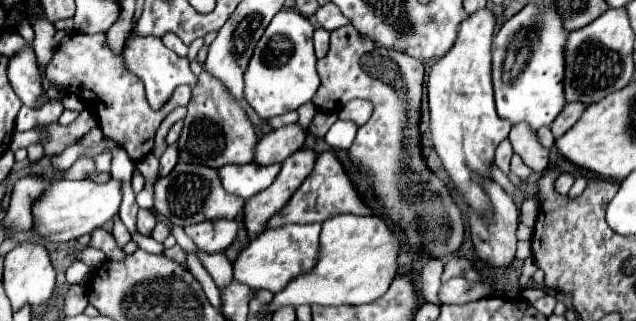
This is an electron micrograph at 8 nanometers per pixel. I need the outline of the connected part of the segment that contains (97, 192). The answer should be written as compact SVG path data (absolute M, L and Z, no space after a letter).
M111 177L107 183L95 183L89 179L53 181L49 189L33 203L33 229L45 241L73 241L85 233L93 233L97 227L105 225L105 221L111 221L119 213L121 199L121 181L115 177Z

